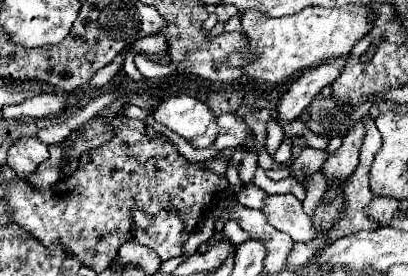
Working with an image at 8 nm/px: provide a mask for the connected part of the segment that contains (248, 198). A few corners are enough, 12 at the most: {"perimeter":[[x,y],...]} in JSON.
{"perimeter":[[245,185],[237,201],[261,209],[267,193],[257,185]]}

